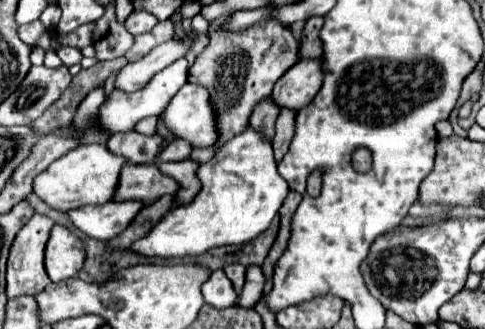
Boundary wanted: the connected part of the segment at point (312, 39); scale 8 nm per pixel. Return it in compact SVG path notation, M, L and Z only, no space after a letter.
M315 16L305 22L301 42L299 42L299 58L321 58L321 40L319 30L323 26L323 18Z

